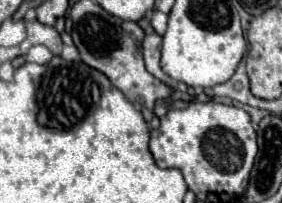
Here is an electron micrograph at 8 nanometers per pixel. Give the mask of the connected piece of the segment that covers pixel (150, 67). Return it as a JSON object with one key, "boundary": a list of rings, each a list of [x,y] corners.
{"boundary":[[[148,34],[142,40],[142,54],[144,54],[144,62],[146,62],[146,70],[156,76],[160,82],[164,84],[172,84],[172,78],[168,74],[164,74],[164,70],[160,68],[160,46],[162,46],[162,36],[158,34]]]}

